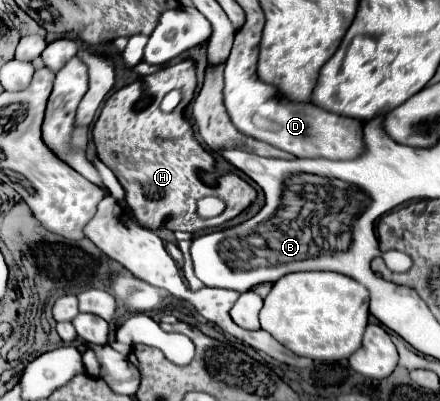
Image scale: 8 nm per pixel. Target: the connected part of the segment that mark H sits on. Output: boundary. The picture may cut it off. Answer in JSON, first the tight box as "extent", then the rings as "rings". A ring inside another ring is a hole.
{"extent":[93,60,257,234],"rings":[[[181,60],[115,90],[107,98],[93,126],[97,156],[115,172],[121,186],[125,188],[125,204],[129,206],[135,220],[149,230],[157,230],[165,220],[167,228],[173,232],[181,230],[195,234],[205,228],[217,228],[241,214],[257,198],[255,188],[241,176],[233,172],[225,172],[221,176],[215,174],[215,158],[197,142],[191,124],[183,116],[183,110],[193,100],[193,96],[193,60]],[[175,88],[181,90],[183,98],[173,112],[163,114],[159,110],[159,102],[169,90]],[[203,196],[221,198],[227,202],[227,210],[217,218],[199,218],[195,202]]]}

